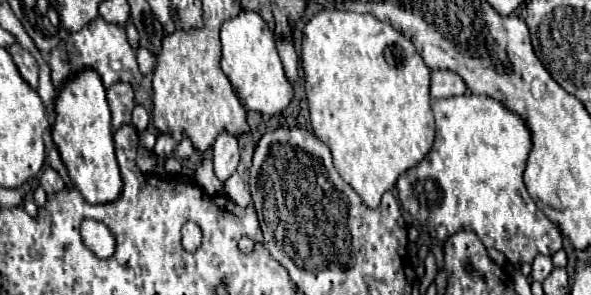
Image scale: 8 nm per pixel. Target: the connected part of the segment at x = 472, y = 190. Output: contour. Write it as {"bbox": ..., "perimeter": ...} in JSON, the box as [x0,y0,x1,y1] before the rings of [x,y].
{"bbox":[397,93,563,265],"perimeter":[[[465,93],[449,99],[435,99],[433,115],[437,125],[433,149],[415,169],[407,171],[397,181],[401,207],[409,207],[417,223],[425,231],[429,231],[429,235],[437,241],[445,241],[453,235],[453,227],[449,227],[451,215],[451,221],[455,223],[455,233],[475,231],[475,235],[487,249],[495,247],[513,265],[533,263],[535,255],[555,255],[563,247],[563,237],[557,227],[537,209],[523,183],[523,171],[527,167],[527,157],[533,147],[531,131],[525,119],[507,109],[501,101],[475,93]]]}

